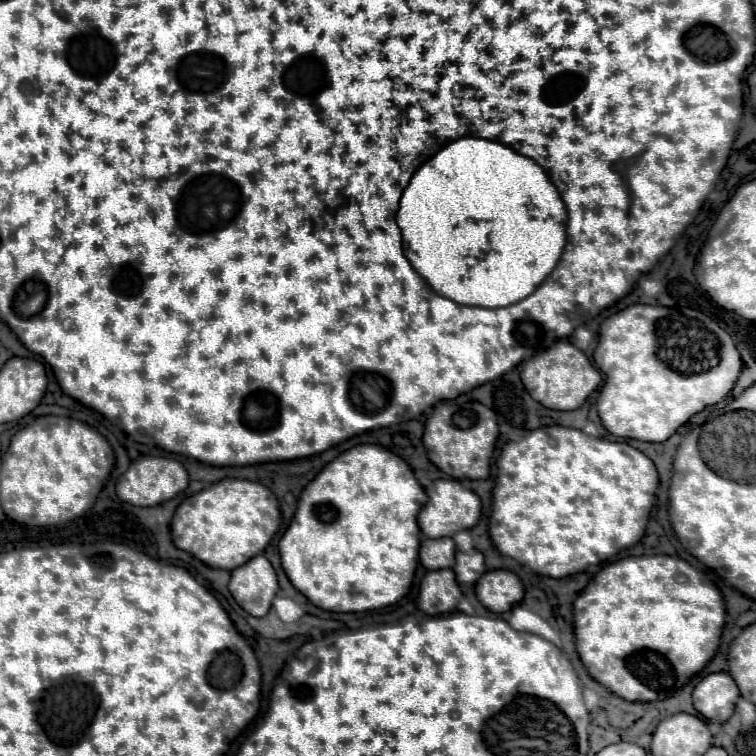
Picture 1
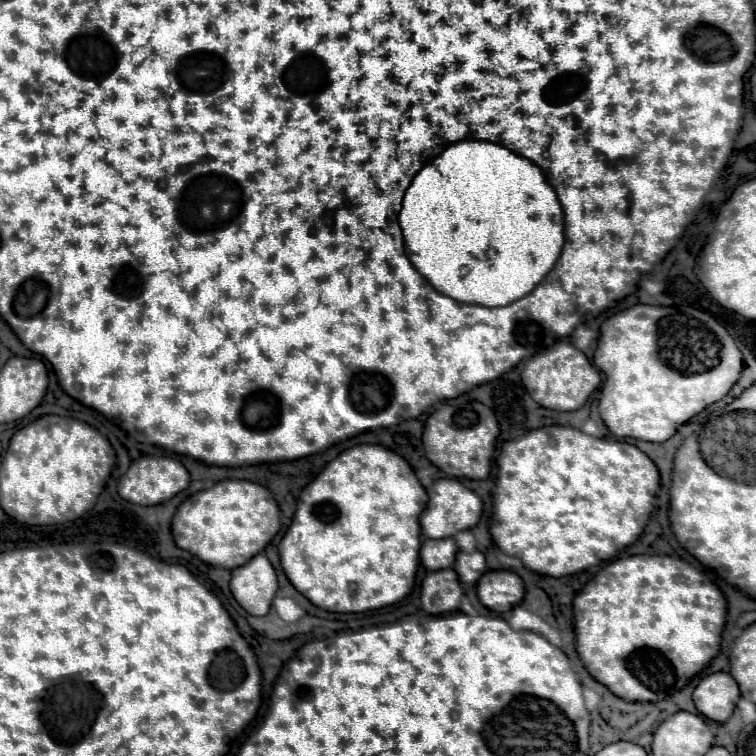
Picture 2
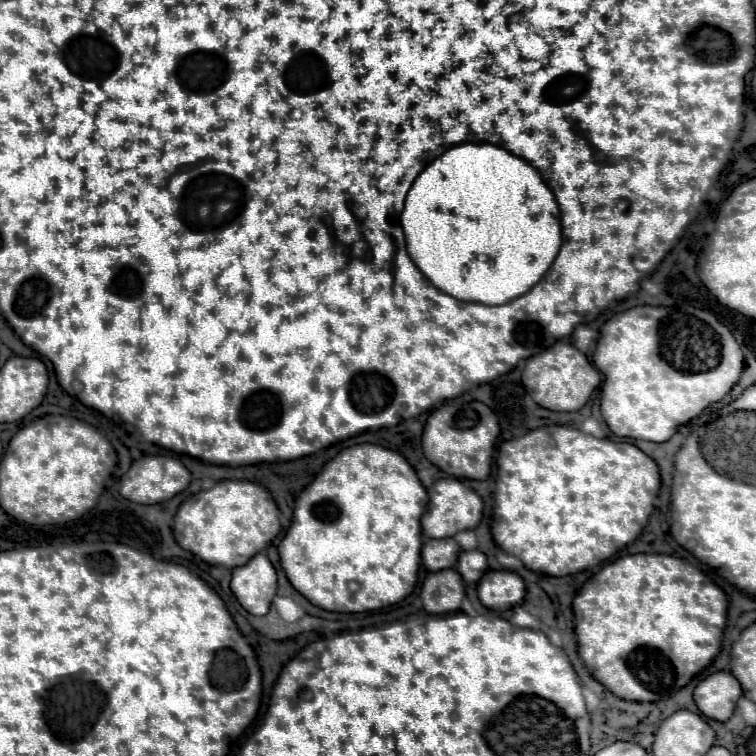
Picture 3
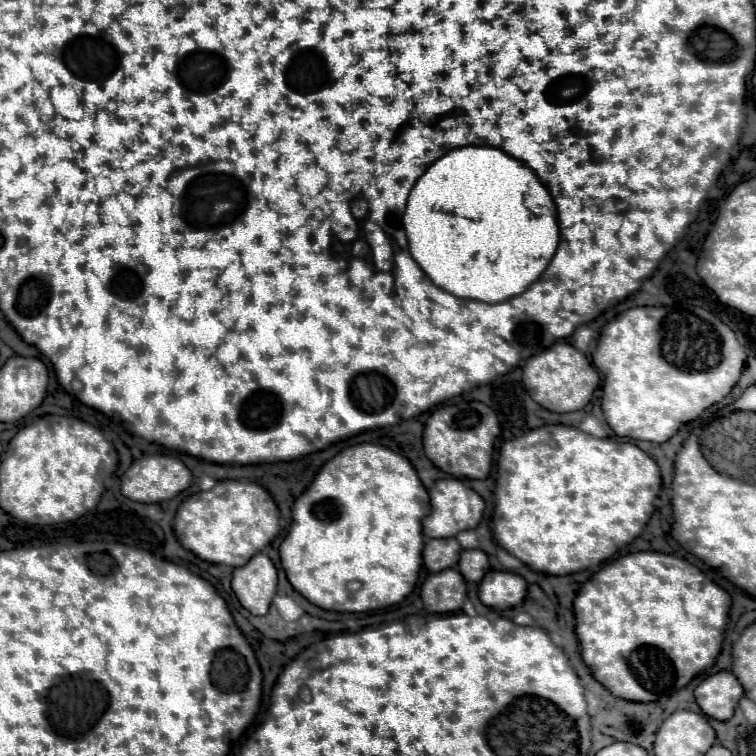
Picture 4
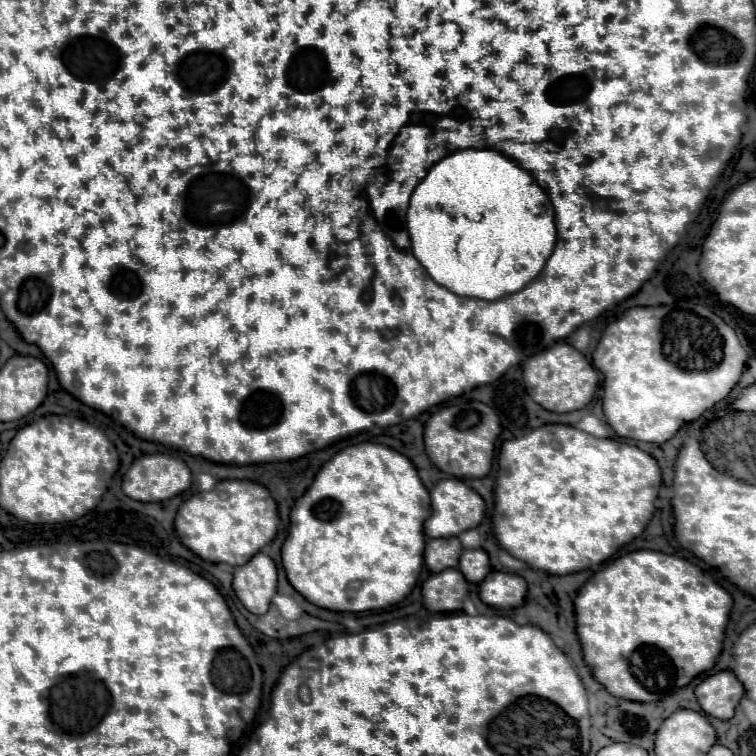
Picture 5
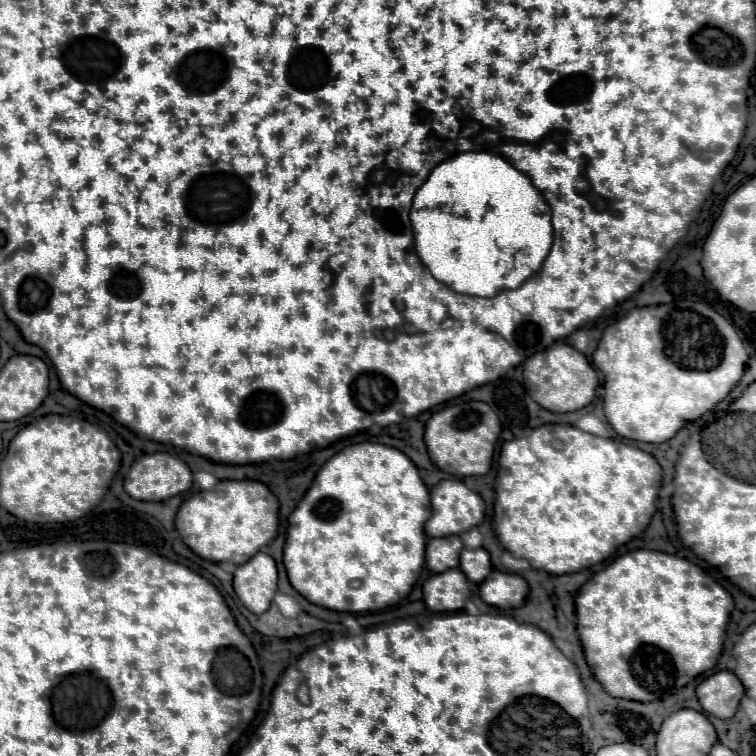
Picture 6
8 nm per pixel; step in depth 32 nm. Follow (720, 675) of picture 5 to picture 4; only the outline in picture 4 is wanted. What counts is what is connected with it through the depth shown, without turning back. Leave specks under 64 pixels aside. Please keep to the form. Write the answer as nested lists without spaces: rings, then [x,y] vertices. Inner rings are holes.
[[[728,670],[704,678],[694,690],[696,702],[702,708],[702,712],[716,720],[730,720],[742,694],[742,684]]]

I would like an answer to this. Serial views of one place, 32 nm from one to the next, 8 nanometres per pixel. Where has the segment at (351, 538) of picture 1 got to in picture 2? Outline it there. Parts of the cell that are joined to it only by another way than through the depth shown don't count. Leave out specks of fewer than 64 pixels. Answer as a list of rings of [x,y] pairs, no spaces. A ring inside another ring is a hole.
[[[358,444],[352,446],[344,452],[340,452],[332,462],[328,462],[324,466],[324,470],[316,476],[314,482],[310,482],[298,502],[296,502],[296,512],[292,518],[292,524],[288,528],[288,532],[284,534],[282,542],[278,544],[278,552],[280,552],[280,560],[282,560],[282,568],[288,576],[288,580],[292,582],[292,586],[304,594],[314,606],[324,608],[328,612],[366,612],[366,610],[378,610],[390,604],[400,602],[404,596],[410,594],[412,586],[414,586],[414,578],[416,578],[416,570],[418,570],[418,560],[420,560],[420,514],[424,512],[428,504],[428,494],[422,488],[422,484],[418,482],[414,470],[410,468],[410,464],[398,456],[396,452],[378,446],[378,444]]]

